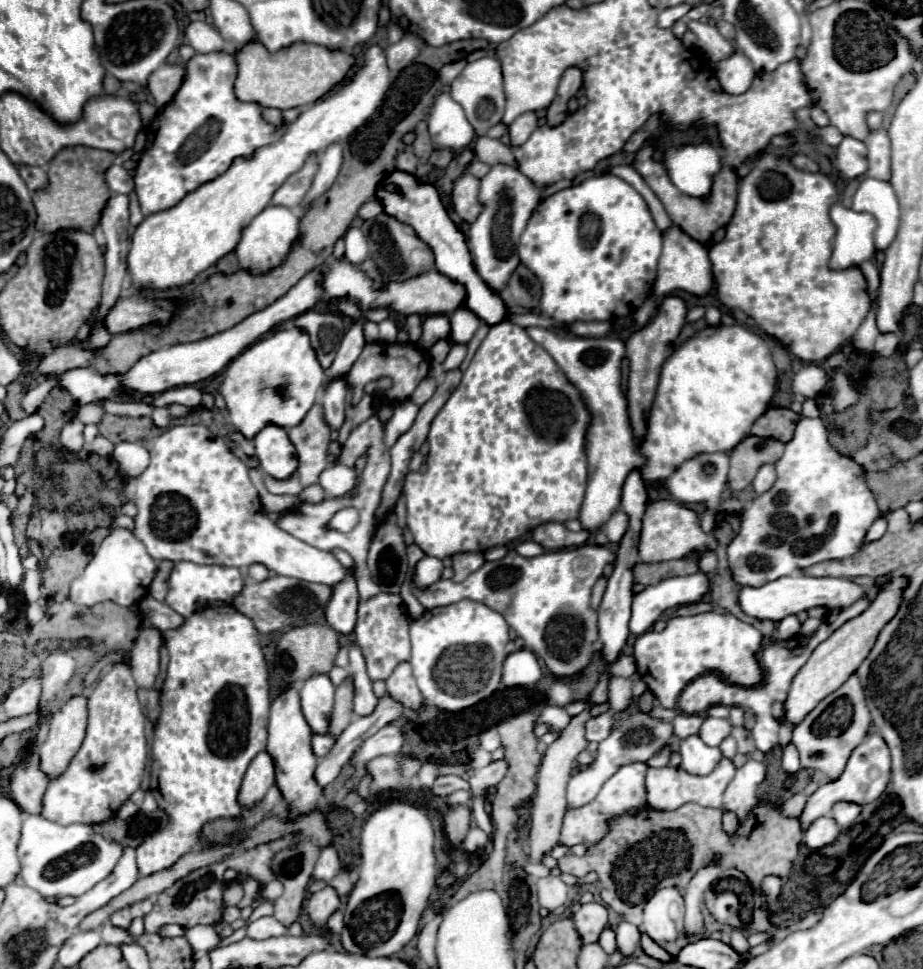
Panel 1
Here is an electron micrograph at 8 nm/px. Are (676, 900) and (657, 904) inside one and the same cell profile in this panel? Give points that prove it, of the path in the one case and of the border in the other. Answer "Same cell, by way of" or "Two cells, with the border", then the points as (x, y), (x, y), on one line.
Same cell, by way of (667, 901)

